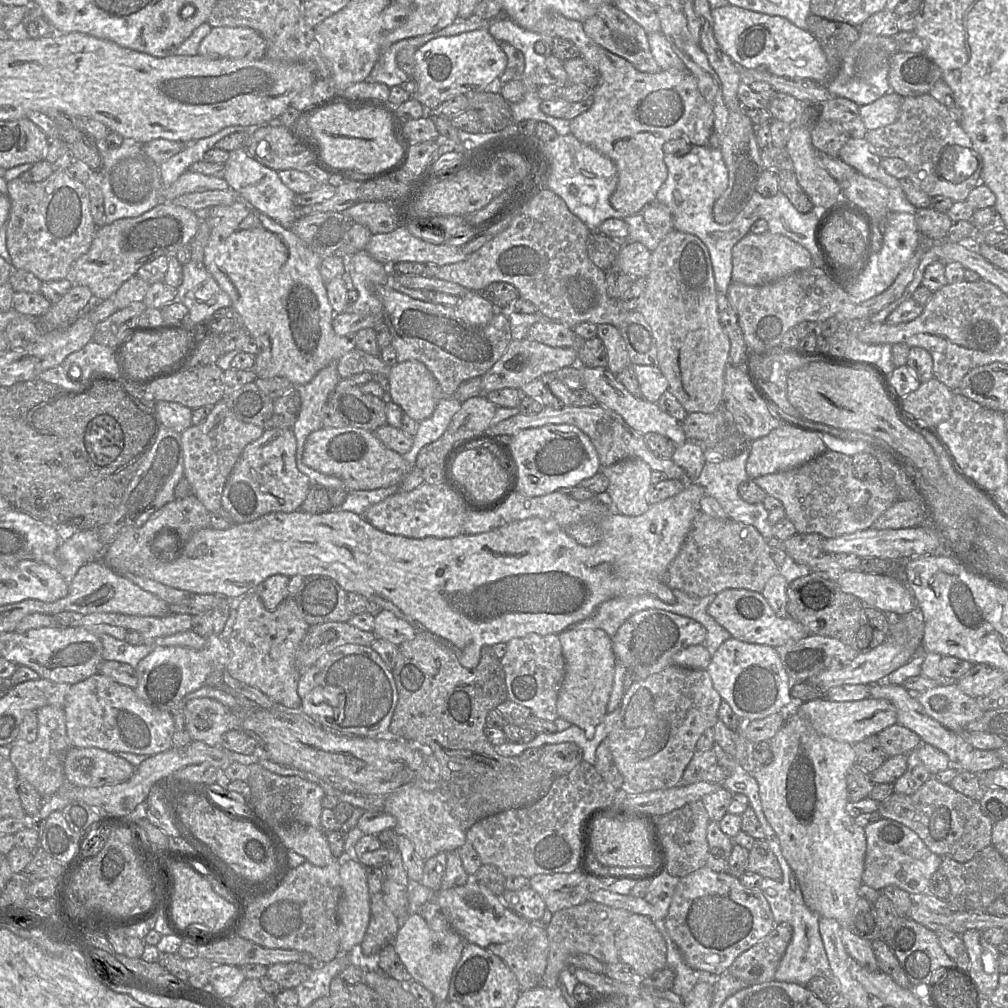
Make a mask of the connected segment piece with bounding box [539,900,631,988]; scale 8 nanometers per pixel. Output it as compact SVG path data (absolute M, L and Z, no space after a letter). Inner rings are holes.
M588 900L583 904L565 908L552 915L546 927L549 955L545 973L539 986L554 988L558 986L560 972L568 967L568 958L577 954L589 954L604 964L620 962L615 946L615 936L631 913Z

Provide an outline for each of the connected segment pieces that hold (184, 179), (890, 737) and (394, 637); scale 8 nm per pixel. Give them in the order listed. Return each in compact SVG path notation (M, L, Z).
M186 171L171 185L162 189L162 199L172 201L190 192L228 189L227 181L220 177L205 175L198 172Z
M898 723L885 728L877 735L883 750L889 757L908 754L922 744L917 733Z
M382 610L374 618L373 634L376 639L384 639L395 645L412 640L416 630L404 619L396 617L389 610Z

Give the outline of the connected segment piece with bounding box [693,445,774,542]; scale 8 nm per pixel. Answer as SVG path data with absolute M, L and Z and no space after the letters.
M750 445L733 458L725 459L719 463L706 462L699 478L693 483L702 486L706 495L711 496L718 501L726 513L727 518L755 527L767 542L774 537L772 532L773 526L771 526L768 521L769 512L766 510L763 503L749 504L745 502L738 493L739 485L749 478L746 472L746 462L749 454Z

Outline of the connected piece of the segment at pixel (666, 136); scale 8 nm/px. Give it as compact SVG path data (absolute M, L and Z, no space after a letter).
M549 12L544 16L544 30L547 31L547 36L550 37L560 37L564 39L571 40L580 50L581 56L591 63L599 74L599 82L595 88L592 89L591 94L593 96L593 105L585 112L579 116L573 118L569 121L570 131L573 136L575 136L582 143L589 145L596 149L598 152L610 158L616 165L618 171L618 183L615 191L610 197L610 203L612 207L623 213L623 216L630 216L633 214L640 213L641 210L648 204L656 200L656 195L660 187L667 179L668 170L664 163L664 152L663 145L672 139L686 139L692 146L707 146L708 140L713 132L714 125L714 114L711 105L707 102L703 94L701 93L698 81L696 77L690 71L665 71L660 70L657 73L644 73L637 70L632 63L626 59L613 54L612 52L606 50L599 44L597 44L593 39L591 39L587 33L584 31L583 23L578 20L573 20L566 18L560 13Z

